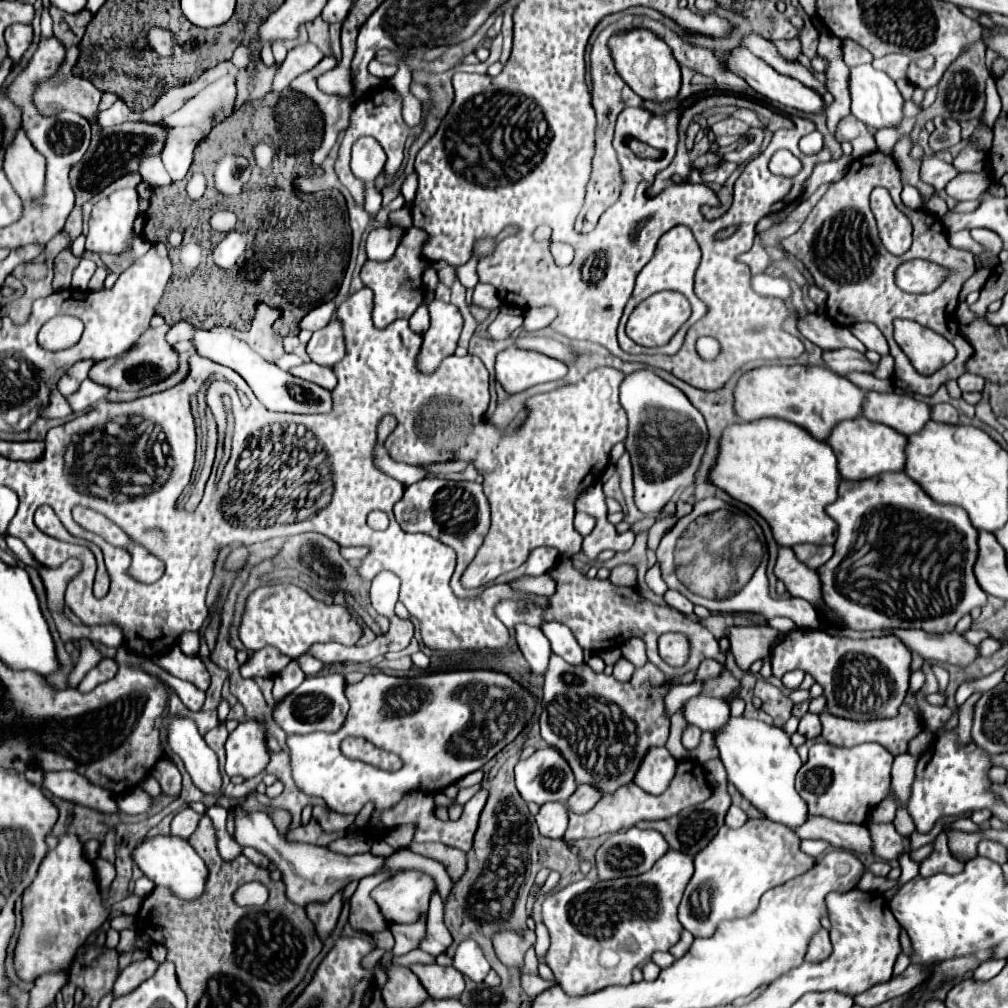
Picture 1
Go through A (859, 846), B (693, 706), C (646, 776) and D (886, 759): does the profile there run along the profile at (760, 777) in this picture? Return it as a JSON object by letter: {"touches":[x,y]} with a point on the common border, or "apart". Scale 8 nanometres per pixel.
{"A":{"touches":[804,823]},"B":{"touches":[723,726]},"C":"apart","D":{"touches":[798,792]}}

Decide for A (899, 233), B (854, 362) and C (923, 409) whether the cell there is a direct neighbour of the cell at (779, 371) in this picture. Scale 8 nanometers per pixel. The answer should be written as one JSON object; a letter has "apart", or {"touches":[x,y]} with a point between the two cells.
{"A":"apart","B":{"touches":[834,371]},"C":{"touches":[863,404]}}

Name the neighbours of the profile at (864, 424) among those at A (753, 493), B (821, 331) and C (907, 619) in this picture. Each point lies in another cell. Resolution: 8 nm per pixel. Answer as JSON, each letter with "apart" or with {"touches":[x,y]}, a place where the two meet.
{"A":{"touches":[836,459]},"B":"apart","C":{"touches":[872,477]}}

